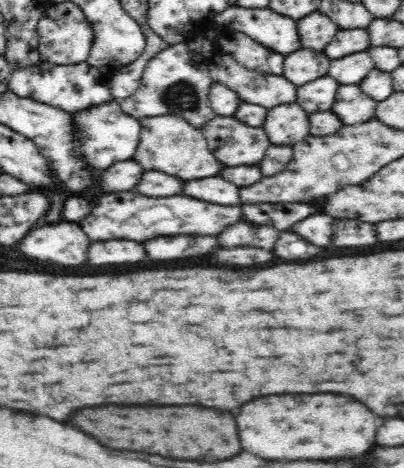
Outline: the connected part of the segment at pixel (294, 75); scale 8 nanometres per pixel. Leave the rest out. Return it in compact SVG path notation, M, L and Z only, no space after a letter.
M302 47L288 56L284 55L284 58L284 76L290 78L290 82L296 86L328 74L330 60L318 51Z

